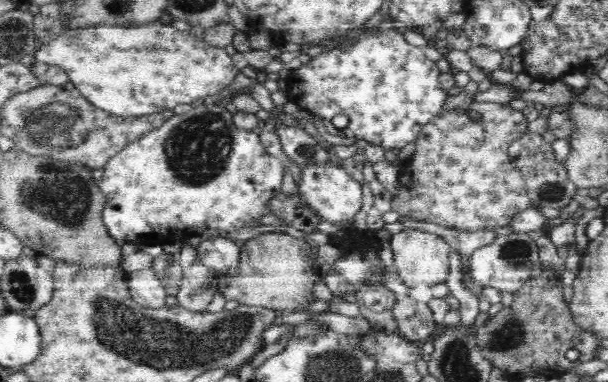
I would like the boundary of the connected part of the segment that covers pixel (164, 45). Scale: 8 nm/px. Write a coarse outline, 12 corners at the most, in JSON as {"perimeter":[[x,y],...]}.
{"perimeter":[[160,21],[65,29],[34,55],[120,117],[218,95],[225,48]]}

